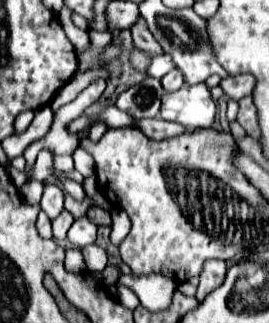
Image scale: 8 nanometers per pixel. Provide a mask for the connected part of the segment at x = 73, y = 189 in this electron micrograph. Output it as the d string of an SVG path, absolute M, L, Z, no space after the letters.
M62 176L60 182L62 182L62 188L66 190L66 194L70 194L76 200L82 200L84 198L84 190L82 190L82 186L78 182L74 182L72 178L66 178L66 176Z

